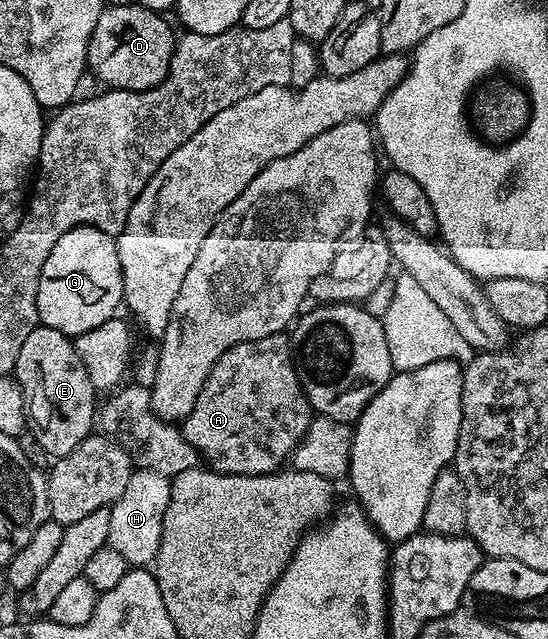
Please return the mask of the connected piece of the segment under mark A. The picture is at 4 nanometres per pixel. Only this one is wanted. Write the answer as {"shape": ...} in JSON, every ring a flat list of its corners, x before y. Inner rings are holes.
{"shape":[[279,334,256,338,252,342,240,342,228,349,218,359,216,366,212,366,196,398,196,406,192,406,192,414,181,421,180,427,182,437,213,471,229,476,263,476,279,471,293,457,311,419,312,409,306,391,298,380,294,360,290,357,289,339]]}

